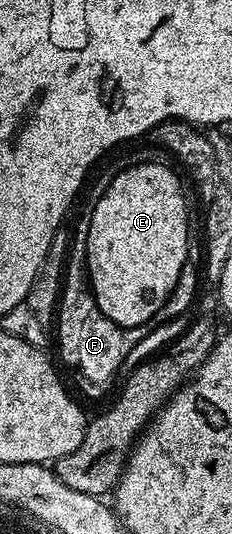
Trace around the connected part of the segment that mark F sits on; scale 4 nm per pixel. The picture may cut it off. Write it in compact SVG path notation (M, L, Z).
M82 220L74 226L74 242L69 243L68 257L64 267L62 297L58 299L56 327L58 326L58 350L62 358L83 378L82 390L98 398L110 386L114 373L122 366L122 361L130 354L130 349L142 338L138 328L123 328L100 312L90 291L86 273L86 233L89 221Z

